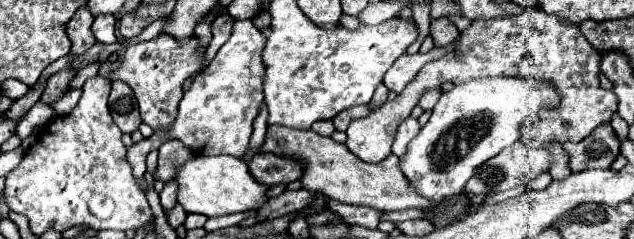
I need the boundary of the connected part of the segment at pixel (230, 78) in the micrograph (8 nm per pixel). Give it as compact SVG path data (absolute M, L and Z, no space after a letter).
M252 20L234 22L234 30L228 42L220 48L220 52L204 68L204 72L194 80L192 88L182 96L178 104L177 118L170 128L154 132L152 138L146 138L134 144L132 148L128 148L128 162L144 193L147 190L147 183L144 179L146 156L152 148L158 148L164 140L176 138L198 154L200 152L208 156L230 154L236 158L246 158L250 136L252 136L252 120L258 116L258 110L264 102L264 92L262 92L264 44L266 44L266 38L252 24Z

